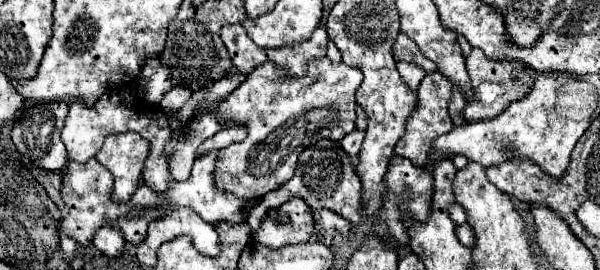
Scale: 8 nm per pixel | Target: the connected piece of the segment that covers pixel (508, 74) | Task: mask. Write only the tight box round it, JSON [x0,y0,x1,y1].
[463,49,539,121]

